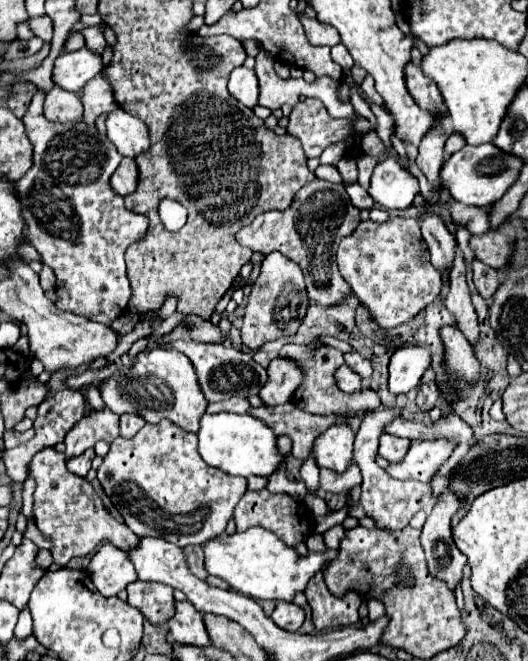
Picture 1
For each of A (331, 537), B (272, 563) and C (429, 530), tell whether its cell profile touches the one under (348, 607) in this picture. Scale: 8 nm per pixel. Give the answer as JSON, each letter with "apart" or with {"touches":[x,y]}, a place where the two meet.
{"A":"apart","B":{"touches":[310,579]},"C":"apart"}

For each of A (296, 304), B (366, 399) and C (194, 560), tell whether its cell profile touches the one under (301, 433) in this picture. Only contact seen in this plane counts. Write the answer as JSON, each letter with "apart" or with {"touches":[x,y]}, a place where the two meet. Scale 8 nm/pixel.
{"A":"apart","B":{"touches":[324,414]},"C":"apart"}

